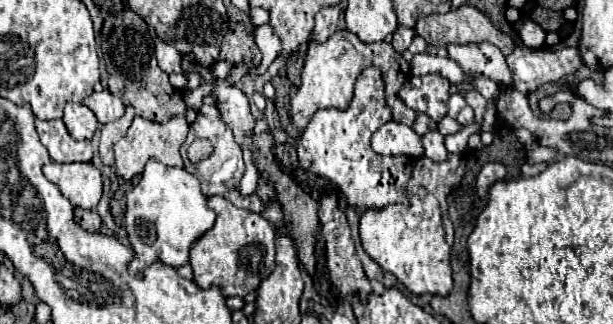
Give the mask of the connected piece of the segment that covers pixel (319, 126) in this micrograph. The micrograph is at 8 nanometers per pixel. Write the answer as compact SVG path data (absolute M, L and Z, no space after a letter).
M376 66L366 68L354 88L354 98L348 110L318 110L298 144L298 160L308 170L322 178L328 178L344 194L350 208L356 212L386 208L386 204L408 204L406 182L412 176L410 156L380 156L370 148L372 134L386 122L392 114L384 102L384 84L380 70Z

